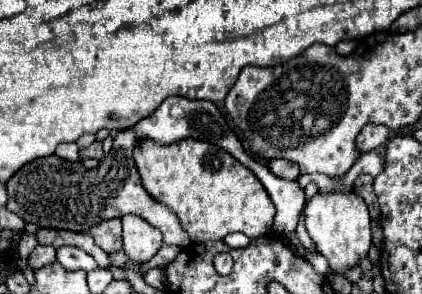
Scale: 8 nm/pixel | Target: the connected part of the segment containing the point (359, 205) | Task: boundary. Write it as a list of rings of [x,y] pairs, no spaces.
[[[353,190],[349,192],[317,192],[305,204],[305,228],[311,240],[317,246],[317,252],[323,254],[335,274],[345,274],[347,268],[357,266],[361,258],[367,256],[371,246],[371,222],[365,200]]]

